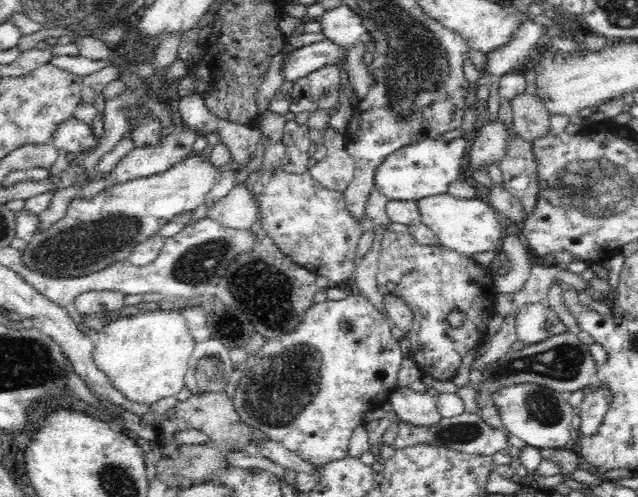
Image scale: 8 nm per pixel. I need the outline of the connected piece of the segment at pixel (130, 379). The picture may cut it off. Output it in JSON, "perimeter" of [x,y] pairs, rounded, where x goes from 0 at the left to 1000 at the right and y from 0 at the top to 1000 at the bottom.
{"perimeter":[[[232,618],[219,630],[193,632],[149,670],[144,716],[174,775],[204,809],[237,815],[252,801],[274,797],[288,779],[306,690],[285,630]]]}

